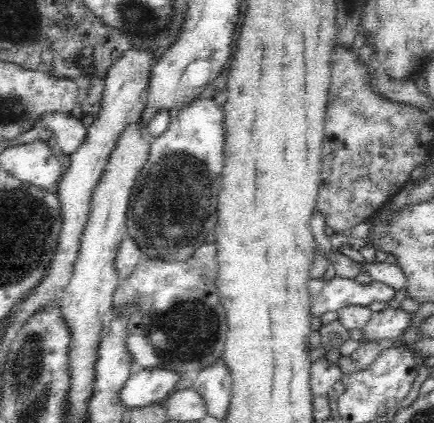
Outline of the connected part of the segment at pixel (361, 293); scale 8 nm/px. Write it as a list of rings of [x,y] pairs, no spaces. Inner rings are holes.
[[[334,276],[311,300],[311,317],[327,311],[338,311],[347,306],[367,306],[373,301],[388,302],[395,295],[395,288],[371,280],[359,283],[355,279]]]

